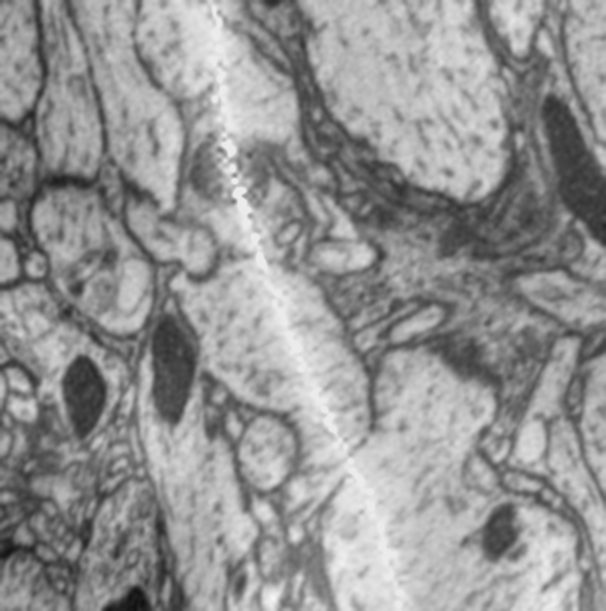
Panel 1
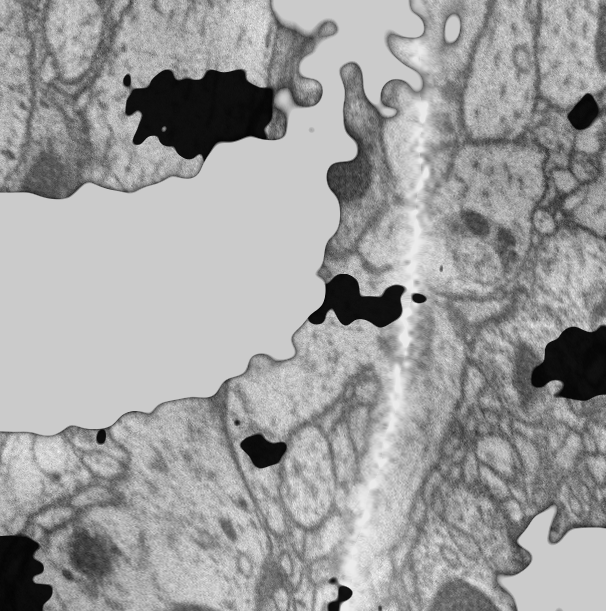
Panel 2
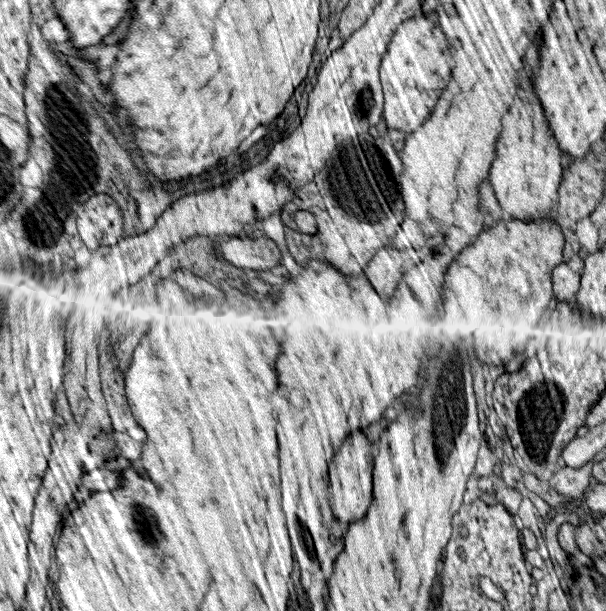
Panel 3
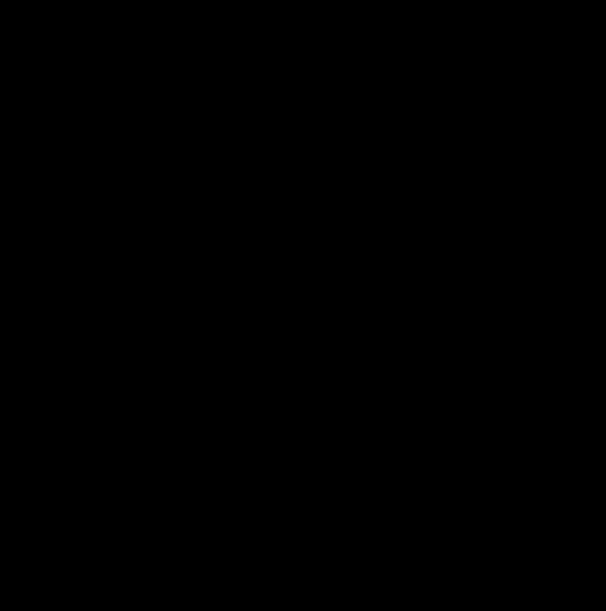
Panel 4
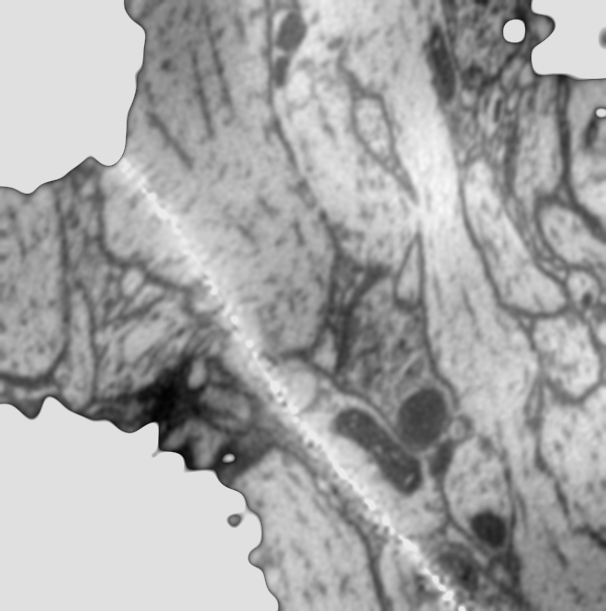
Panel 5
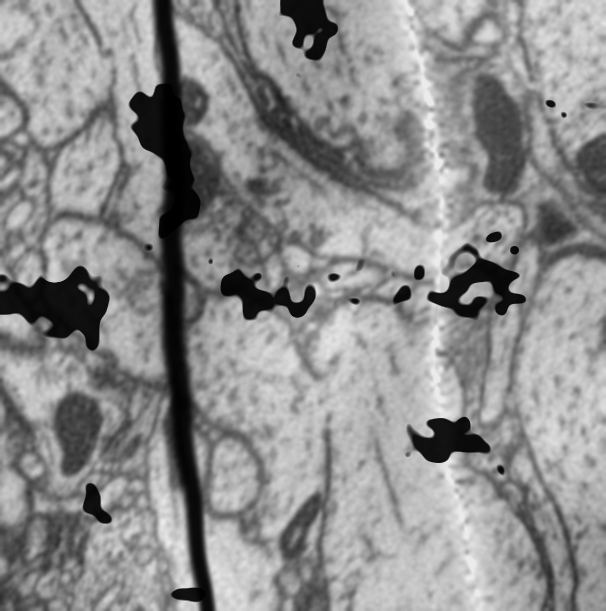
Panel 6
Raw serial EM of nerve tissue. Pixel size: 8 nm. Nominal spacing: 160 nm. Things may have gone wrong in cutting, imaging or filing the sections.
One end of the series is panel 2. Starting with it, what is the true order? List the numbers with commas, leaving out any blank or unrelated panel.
2, 1, 3, 6, 5

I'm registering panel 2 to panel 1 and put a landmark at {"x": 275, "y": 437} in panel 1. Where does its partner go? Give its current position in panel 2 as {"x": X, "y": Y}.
{"x": 313, "y": 463}

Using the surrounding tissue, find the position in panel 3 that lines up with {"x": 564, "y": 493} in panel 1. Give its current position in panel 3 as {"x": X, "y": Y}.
{"x": 64, "y": 490}

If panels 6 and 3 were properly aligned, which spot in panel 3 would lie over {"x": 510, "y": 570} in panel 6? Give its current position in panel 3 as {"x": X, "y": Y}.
{"x": 106, "y": 555}

